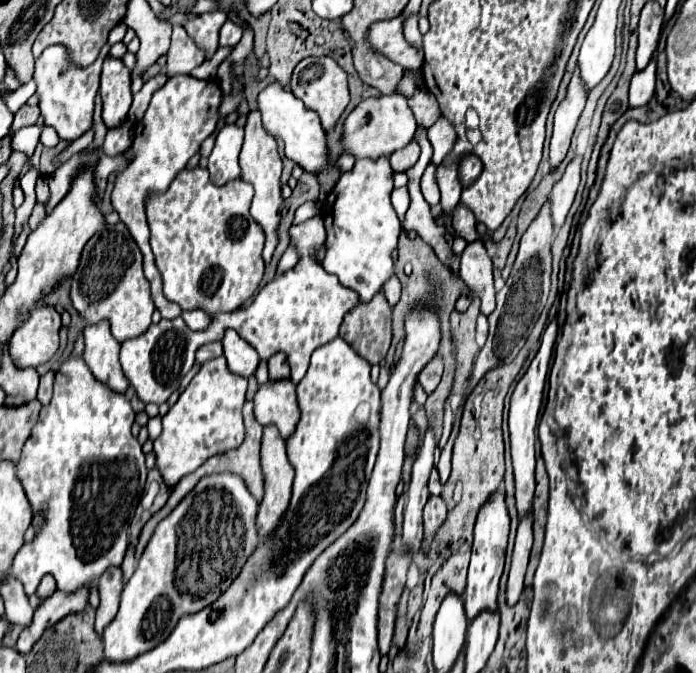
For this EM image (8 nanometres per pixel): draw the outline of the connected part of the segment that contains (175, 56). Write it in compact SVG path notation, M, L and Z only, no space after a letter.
M173 25L173 35L167 51L167 75L169 78L179 74L189 74L197 65L205 61L203 49L187 35L181 25Z

